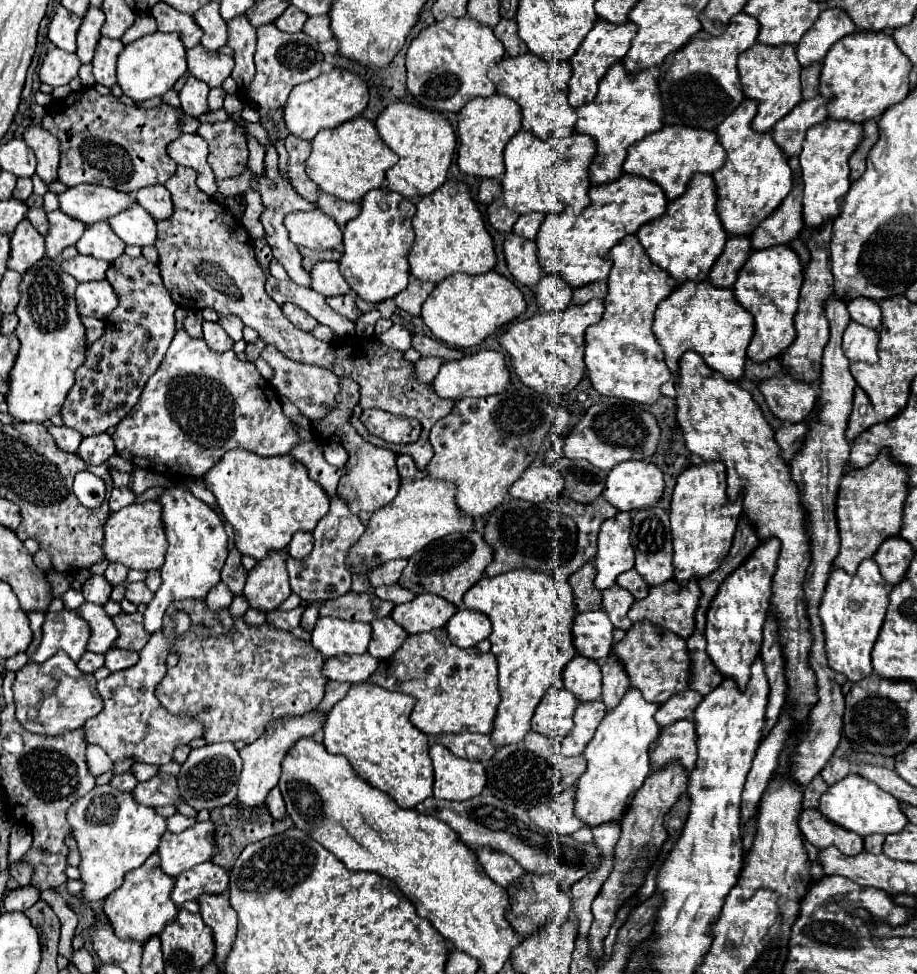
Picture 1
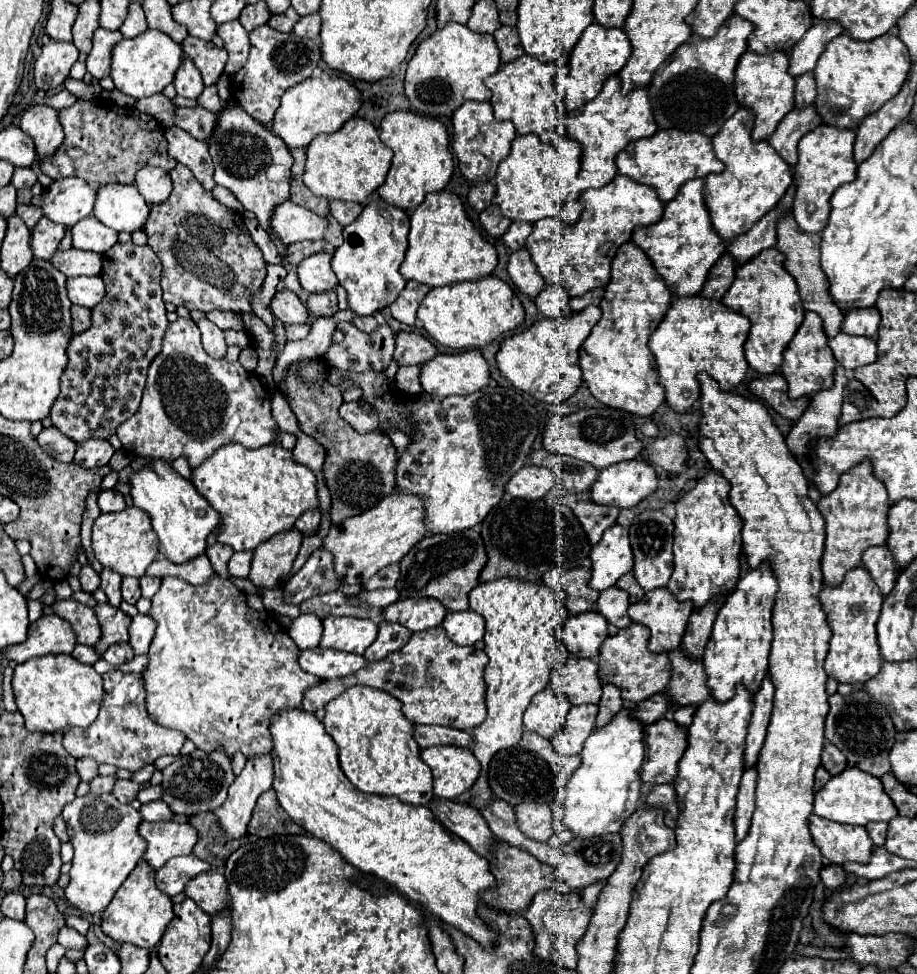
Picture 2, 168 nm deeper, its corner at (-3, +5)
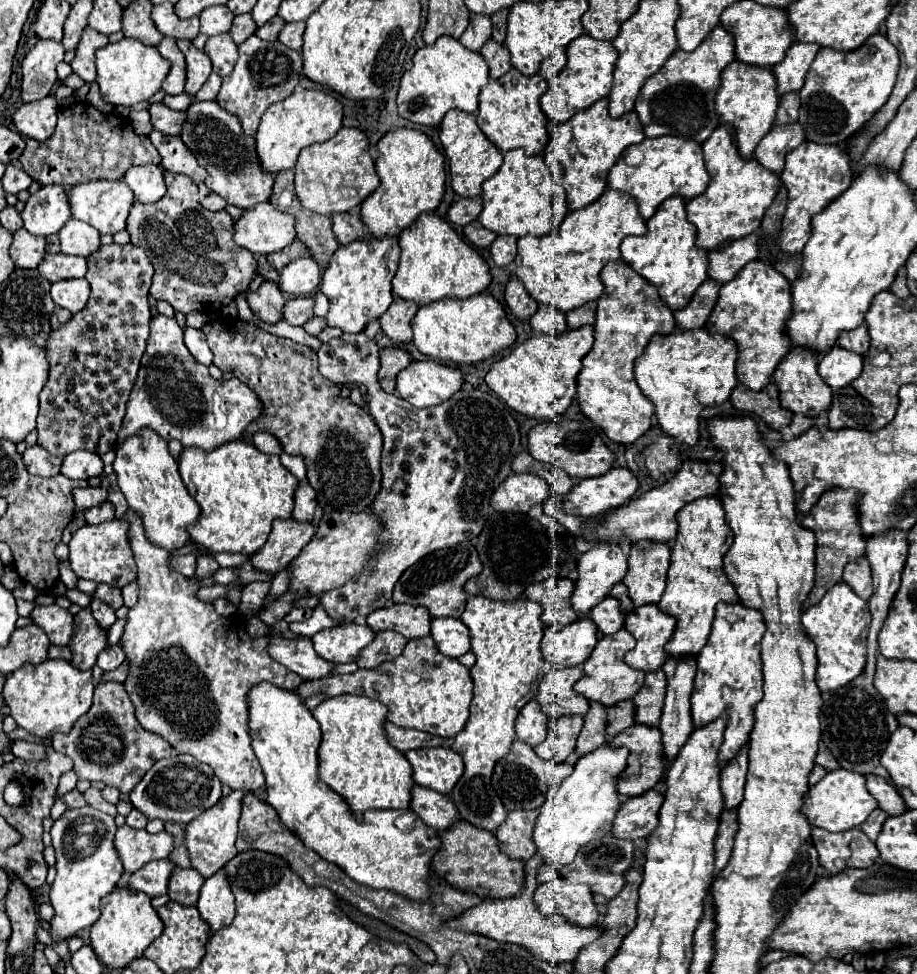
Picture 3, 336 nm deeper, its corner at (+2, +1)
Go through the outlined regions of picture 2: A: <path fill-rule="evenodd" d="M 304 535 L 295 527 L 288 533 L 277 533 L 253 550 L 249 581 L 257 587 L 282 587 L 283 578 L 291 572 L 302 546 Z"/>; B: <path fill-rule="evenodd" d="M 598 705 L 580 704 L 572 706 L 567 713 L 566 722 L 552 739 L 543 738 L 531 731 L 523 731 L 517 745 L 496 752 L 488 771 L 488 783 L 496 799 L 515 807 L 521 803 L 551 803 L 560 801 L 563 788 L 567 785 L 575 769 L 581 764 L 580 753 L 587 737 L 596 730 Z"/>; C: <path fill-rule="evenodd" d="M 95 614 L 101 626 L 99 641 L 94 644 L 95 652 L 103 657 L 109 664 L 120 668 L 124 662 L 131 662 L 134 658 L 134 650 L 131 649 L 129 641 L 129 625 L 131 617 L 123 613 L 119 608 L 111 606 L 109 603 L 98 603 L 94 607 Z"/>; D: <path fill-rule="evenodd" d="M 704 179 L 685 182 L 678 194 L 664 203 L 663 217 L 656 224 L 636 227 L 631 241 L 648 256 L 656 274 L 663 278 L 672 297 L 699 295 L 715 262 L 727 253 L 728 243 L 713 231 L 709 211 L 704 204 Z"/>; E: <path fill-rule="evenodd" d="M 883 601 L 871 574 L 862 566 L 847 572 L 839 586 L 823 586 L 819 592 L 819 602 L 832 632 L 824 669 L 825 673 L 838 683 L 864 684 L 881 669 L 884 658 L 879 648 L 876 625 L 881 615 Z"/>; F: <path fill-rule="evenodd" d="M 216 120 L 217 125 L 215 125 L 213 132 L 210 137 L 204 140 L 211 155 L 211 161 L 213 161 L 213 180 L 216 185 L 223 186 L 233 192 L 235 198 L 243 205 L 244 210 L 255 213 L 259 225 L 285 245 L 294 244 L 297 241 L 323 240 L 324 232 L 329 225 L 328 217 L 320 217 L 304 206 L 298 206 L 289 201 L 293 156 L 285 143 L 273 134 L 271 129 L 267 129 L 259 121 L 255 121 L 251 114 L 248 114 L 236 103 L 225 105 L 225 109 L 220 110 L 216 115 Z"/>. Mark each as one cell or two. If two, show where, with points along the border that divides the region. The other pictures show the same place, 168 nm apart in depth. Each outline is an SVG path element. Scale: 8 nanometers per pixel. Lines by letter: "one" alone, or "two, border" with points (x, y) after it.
A: one
B: two, border (552, 741), (552, 748), (557, 753), (562, 755), (579, 755)
C: two, border (127, 642), (121, 641), (110, 645), (102, 656)
D: one
E: one
F: two, border (288, 201), (281, 202), (272, 211), (268, 221), (270, 232)

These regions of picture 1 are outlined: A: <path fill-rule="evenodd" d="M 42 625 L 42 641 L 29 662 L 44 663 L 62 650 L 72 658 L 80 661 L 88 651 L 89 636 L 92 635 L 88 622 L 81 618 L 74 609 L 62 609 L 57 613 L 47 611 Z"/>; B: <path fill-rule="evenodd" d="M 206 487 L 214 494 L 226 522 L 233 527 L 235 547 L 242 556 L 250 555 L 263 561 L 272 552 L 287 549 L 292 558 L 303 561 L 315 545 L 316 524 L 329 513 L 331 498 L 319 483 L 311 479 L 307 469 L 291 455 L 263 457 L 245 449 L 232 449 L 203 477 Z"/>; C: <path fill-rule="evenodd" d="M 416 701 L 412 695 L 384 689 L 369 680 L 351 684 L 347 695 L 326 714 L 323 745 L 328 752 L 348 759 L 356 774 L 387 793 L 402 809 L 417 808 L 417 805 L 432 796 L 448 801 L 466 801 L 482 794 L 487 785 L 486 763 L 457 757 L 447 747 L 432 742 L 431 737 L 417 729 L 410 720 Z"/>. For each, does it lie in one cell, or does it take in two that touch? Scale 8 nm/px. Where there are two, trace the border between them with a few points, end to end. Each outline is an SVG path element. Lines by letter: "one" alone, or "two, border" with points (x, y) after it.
A: one
B: two, border (313, 533), (302, 530), (296, 532), (287, 544), (287, 548)
C: two, border (432, 742), (428, 753), (433, 767), (433, 795)

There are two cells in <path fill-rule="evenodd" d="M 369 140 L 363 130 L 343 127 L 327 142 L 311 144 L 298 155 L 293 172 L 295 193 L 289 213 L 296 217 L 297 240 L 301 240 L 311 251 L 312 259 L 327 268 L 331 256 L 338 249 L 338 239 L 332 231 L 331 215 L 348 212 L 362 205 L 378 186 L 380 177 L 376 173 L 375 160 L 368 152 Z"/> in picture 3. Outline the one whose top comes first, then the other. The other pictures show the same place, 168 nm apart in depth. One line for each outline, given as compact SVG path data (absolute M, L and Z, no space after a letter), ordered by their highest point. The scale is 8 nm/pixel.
M343 127L327 142L316 142L302 149L293 169L295 193L302 206L331 217L333 213L348 212L362 205L381 182L368 148L369 140L363 130Z
M297 195L292 200L289 213L296 217L297 240L301 240L311 251L312 259L327 268L331 256L338 249L338 239L332 231L332 219L325 214L316 214L304 208Z

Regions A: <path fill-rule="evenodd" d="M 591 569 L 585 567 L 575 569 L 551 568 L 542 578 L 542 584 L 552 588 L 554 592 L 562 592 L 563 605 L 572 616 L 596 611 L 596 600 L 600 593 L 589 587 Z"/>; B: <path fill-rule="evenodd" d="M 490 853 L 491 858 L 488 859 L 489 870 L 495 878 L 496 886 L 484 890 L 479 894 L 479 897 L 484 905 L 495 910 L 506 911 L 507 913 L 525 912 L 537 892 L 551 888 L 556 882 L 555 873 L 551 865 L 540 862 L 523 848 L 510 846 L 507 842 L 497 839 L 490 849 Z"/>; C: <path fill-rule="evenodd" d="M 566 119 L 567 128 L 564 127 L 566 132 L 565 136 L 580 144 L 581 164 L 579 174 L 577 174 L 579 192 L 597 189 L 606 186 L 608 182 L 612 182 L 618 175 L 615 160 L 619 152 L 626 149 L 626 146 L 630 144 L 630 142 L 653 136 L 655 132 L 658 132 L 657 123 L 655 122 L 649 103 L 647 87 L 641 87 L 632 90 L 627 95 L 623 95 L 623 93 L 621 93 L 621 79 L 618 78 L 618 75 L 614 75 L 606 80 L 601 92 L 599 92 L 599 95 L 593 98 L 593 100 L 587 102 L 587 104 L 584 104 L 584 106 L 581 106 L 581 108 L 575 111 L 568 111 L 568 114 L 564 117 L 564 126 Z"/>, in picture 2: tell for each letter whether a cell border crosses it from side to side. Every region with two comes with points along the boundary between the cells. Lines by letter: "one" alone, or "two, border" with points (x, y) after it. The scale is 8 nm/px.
A: one
B: one
C: one

